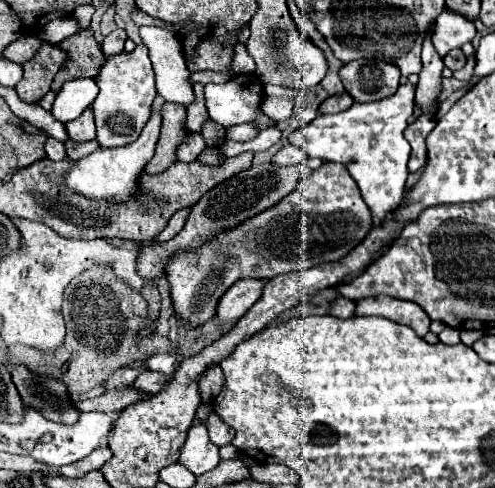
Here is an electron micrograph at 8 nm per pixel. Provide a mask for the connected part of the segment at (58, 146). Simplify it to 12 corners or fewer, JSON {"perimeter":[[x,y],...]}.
{"perimeter":[[47,137],[45,153],[53,161],[67,157],[63,143]]}

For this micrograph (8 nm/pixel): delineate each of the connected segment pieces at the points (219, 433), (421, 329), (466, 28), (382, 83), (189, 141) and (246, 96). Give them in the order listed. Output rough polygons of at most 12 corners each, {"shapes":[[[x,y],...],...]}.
{"shapes":[[[215,411],[207,417],[209,437],[215,445],[229,445],[235,431]],[[389,295],[355,301],[355,315],[379,315],[425,337],[429,315]],[[443,11],[431,41],[443,59],[475,37],[473,21]],[[355,59],[339,69],[359,103],[379,101],[399,87],[399,69]],[[191,132],[178,147],[177,160],[194,161],[205,148]],[[253,75],[207,85],[209,117],[227,129],[257,117]]]}

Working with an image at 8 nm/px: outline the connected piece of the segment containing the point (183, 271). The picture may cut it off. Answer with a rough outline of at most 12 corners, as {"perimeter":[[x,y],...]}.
{"perimeter":[[345,165],[169,257],[173,311],[217,315],[245,277],[339,261],[371,231]]}

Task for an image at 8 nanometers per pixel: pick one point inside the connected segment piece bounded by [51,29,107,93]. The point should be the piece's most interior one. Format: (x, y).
(84, 57)

